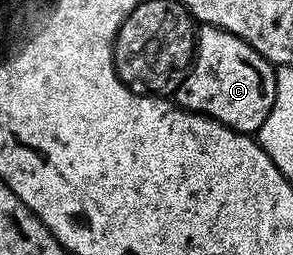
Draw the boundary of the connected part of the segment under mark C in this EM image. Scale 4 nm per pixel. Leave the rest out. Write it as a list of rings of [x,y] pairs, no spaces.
[[[203,25],[197,31],[191,70],[176,89],[173,99],[186,111],[208,115],[235,131],[255,133],[265,117],[269,117],[269,109],[273,109],[275,73],[273,64],[245,40],[220,27]]]

